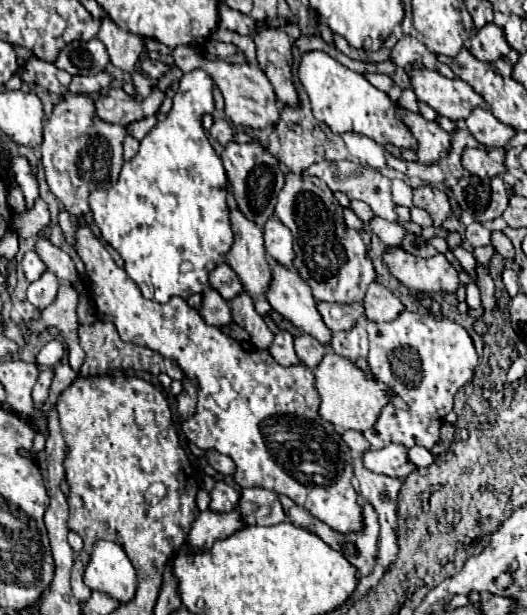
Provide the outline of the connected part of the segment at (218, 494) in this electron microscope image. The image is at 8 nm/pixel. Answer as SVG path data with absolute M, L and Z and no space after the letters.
M216 482L210 496L212 496L210 508L214 508L216 512L232 512L234 508L238 508L240 502L240 492L228 486L226 482Z

